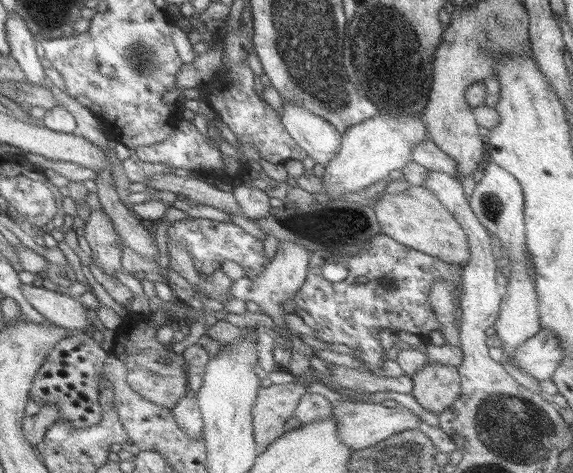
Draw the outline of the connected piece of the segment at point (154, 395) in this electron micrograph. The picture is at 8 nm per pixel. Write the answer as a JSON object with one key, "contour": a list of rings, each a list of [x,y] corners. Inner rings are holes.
{"contour":[[[126,309],[125,318],[122,318],[113,336],[113,344],[110,353],[120,360],[126,368],[125,382],[127,386],[153,404],[171,410],[171,407],[177,403],[185,391],[187,392],[188,382],[185,363],[181,364],[181,356],[177,356],[171,350],[171,345],[161,344],[155,338],[155,329],[148,325],[149,315],[143,316],[139,313]],[[159,358],[165,358],[161,364]]]}

